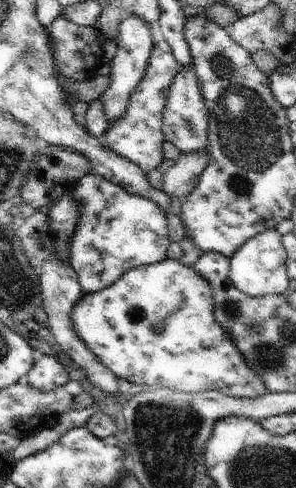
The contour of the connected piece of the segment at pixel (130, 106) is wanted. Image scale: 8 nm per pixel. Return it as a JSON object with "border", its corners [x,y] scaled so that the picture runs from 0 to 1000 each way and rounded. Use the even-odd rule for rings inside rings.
{"border":[[[547,82],[520,88],[497,137],[466,178],[439,195],[422,232],[351,268],[348,277],[328,281],[345,299],[395,318],[446,330],[470,346],[497,359],[507,350],[544,340],[551,322],[551,293],[561,285],[547,270],[547,227],[564,211],[564,193],[591,152],[601,150],[601,125],[591,121],[571,86]]]}

